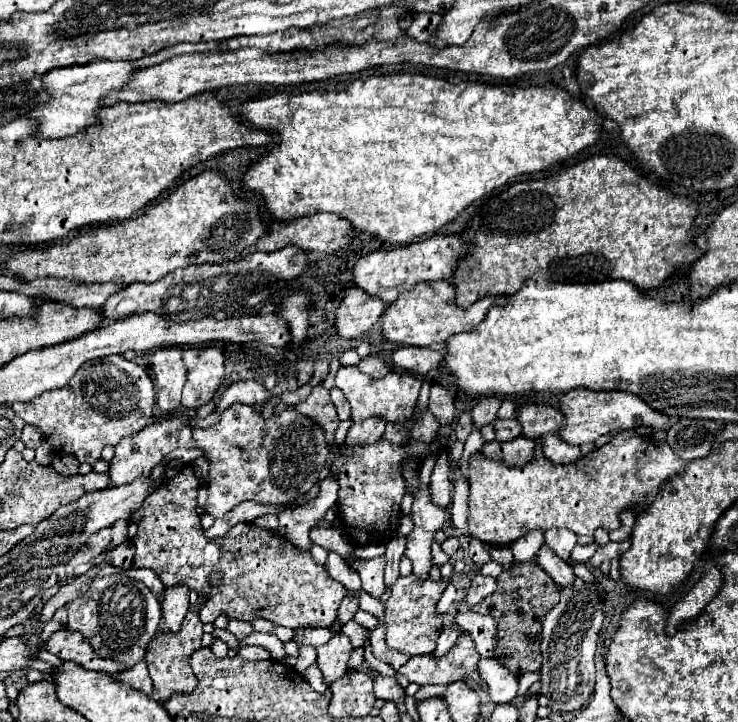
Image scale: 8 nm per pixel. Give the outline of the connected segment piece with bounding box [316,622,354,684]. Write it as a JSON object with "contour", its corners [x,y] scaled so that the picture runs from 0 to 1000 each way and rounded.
{"contour":[[[455,861],[453,867],[447,867],[450,873],[450,884],[431,895],[431,922],[439,934],[439,942],[444,947],[450,947],[453,942],[458,942],[469,928],[472,928],[472,914],[474,914],[474,906],[477,906],[477,892],[469,881],[461,881],[463,875],[463,864]]]}

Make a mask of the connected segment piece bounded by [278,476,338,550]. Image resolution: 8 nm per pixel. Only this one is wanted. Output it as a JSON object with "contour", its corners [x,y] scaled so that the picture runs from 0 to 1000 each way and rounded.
{"contour":[[[442,659],[434,668],[431,690],[377,709],[377,740],[382,740],[401,759],[417,762],[423,756],[420,742],[417,742],[420,734],[428,731],[434,720],[439,720],[442,706],[453,701],[455,693],[458,693],[455,659]]]}

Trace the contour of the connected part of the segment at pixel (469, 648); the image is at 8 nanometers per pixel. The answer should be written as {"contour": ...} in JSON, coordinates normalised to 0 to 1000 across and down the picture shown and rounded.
{"contour":[[[623,878],[621,892],[610,900],[610,906],[599,909],[599,914],[588,914],[588,909],[561,909],[556,911],[539,931],[547,934],[556,945],[569,950],[575,947],[610,947],[618,942],[648,945],[653,947],[653,936],[645,928],[650,909],[642,898],[642,886],[637,878]]]}

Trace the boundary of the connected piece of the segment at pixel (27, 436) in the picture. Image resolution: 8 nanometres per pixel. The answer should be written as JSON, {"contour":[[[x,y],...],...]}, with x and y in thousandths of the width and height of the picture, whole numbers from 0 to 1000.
{"contour":[[[43,589],[31,593],[28,609],[35,615],[35,620],[51,620],[57,615],[57,601]]]}

